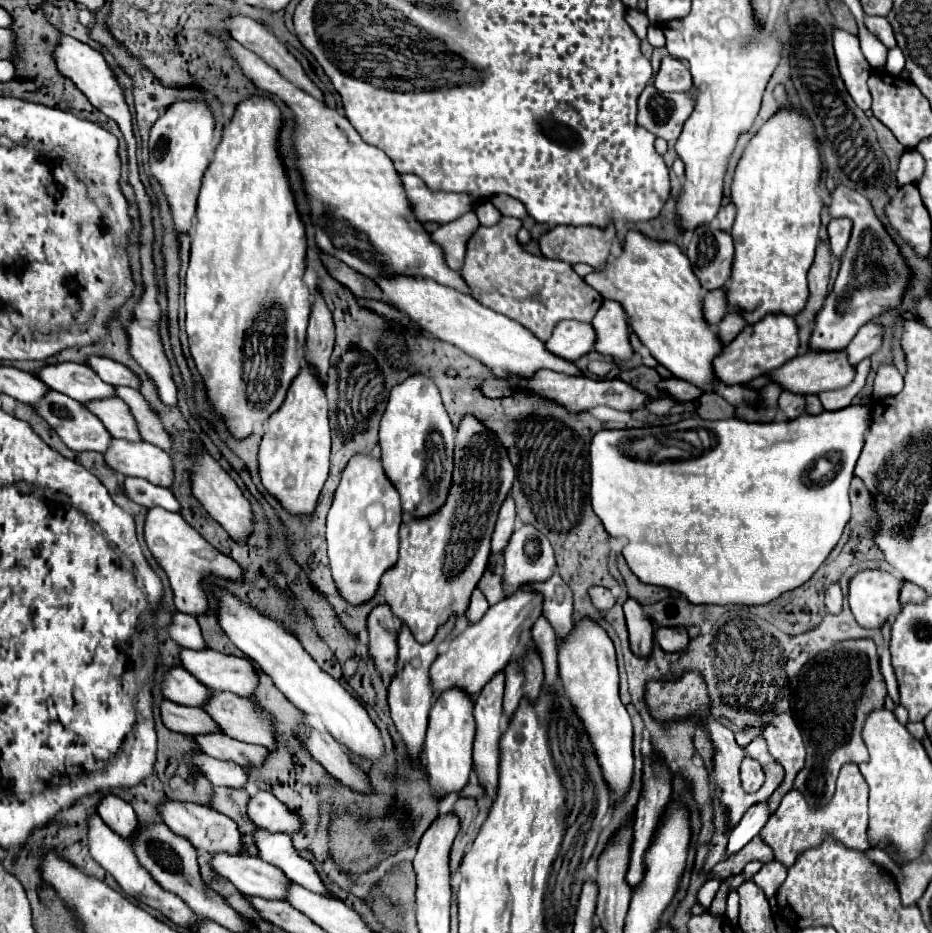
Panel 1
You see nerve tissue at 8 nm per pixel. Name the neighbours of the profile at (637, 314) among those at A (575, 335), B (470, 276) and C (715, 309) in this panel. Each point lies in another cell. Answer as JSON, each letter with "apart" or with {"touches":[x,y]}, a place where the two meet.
{"A":"apart","B":{"touches":[593,288]},"C":{"touches":[703,314]}}

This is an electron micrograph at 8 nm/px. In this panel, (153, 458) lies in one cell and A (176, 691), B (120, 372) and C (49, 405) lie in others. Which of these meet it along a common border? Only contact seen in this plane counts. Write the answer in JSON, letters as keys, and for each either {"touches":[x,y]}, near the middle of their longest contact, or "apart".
{"A":"apart","B":"apart","C":{"touches":[108,447]}}

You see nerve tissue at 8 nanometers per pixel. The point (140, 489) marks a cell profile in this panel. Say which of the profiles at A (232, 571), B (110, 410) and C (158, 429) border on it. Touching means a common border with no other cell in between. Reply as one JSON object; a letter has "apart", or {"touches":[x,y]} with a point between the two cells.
{"A":{"touches":[164,509]},"B":"apart","C":"apart"}

